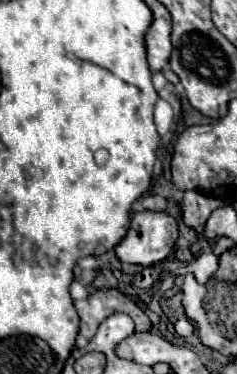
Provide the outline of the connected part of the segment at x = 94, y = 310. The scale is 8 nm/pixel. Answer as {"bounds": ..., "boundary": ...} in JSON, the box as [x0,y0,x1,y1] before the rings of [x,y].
{"bounds":[74,289,152,347],"boundary":[[[100,289],[92,293],[86,301],[76,301],[74,305],[82,321],[76,347],[86,347],[88,341],[96,335],[100,323],[112,313],[126,313],[128,317],[132,317],[138,331],[150,331],[152,327],[146,313],[118,289]]]}

